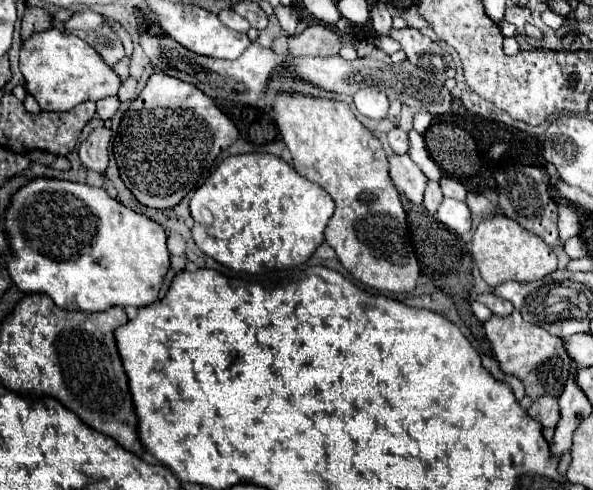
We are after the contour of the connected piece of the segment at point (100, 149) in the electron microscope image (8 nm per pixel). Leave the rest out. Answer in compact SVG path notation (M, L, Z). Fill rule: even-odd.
M106 126L94 128L78 148L82 164L90 170L104 174L108 168L108 142L110 142L110 130Z

